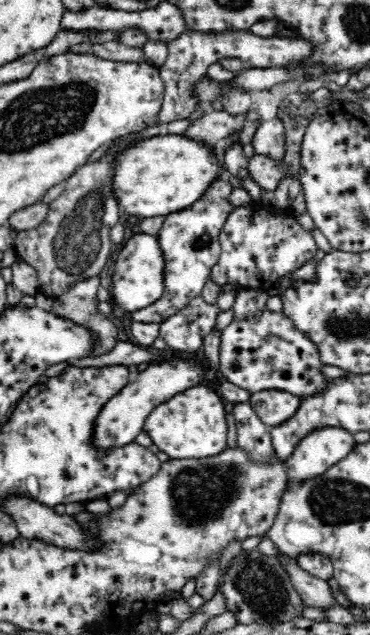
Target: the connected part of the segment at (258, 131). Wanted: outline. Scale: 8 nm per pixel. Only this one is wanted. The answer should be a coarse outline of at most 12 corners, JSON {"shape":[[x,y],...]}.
{"shape":[[279,117],[253,129],[252,151],[283,162],[286,133]]}

